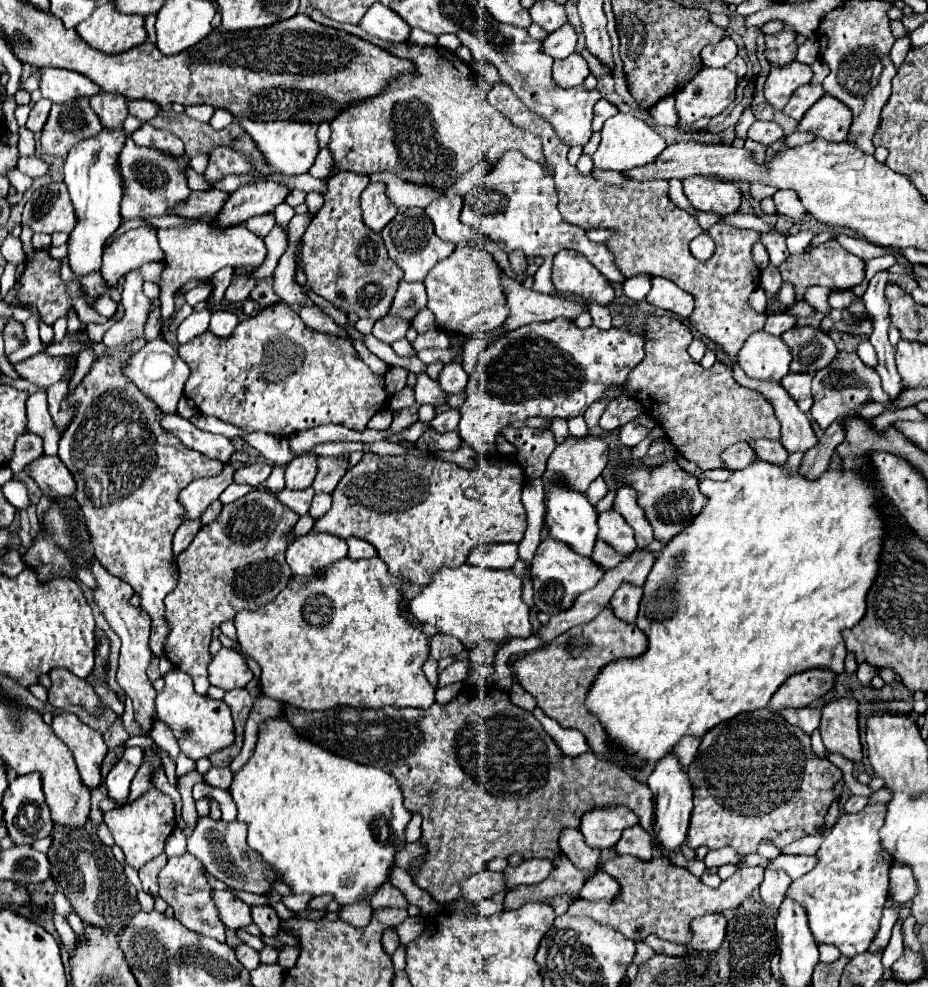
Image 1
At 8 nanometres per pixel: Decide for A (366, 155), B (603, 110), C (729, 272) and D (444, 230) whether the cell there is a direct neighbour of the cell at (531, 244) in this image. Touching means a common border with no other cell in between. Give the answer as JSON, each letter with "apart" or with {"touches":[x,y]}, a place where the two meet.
{"A":{"touches":[522,153]},"B":"apart","C":{"touches":[557,200]},"D":{"touches":[461,219]}}

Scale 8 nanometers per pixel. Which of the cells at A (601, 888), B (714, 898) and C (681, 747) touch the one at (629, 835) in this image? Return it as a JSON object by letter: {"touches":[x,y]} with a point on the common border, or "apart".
{"A":"apart","B":{"touches":[636,856]},"C":"apart"}

